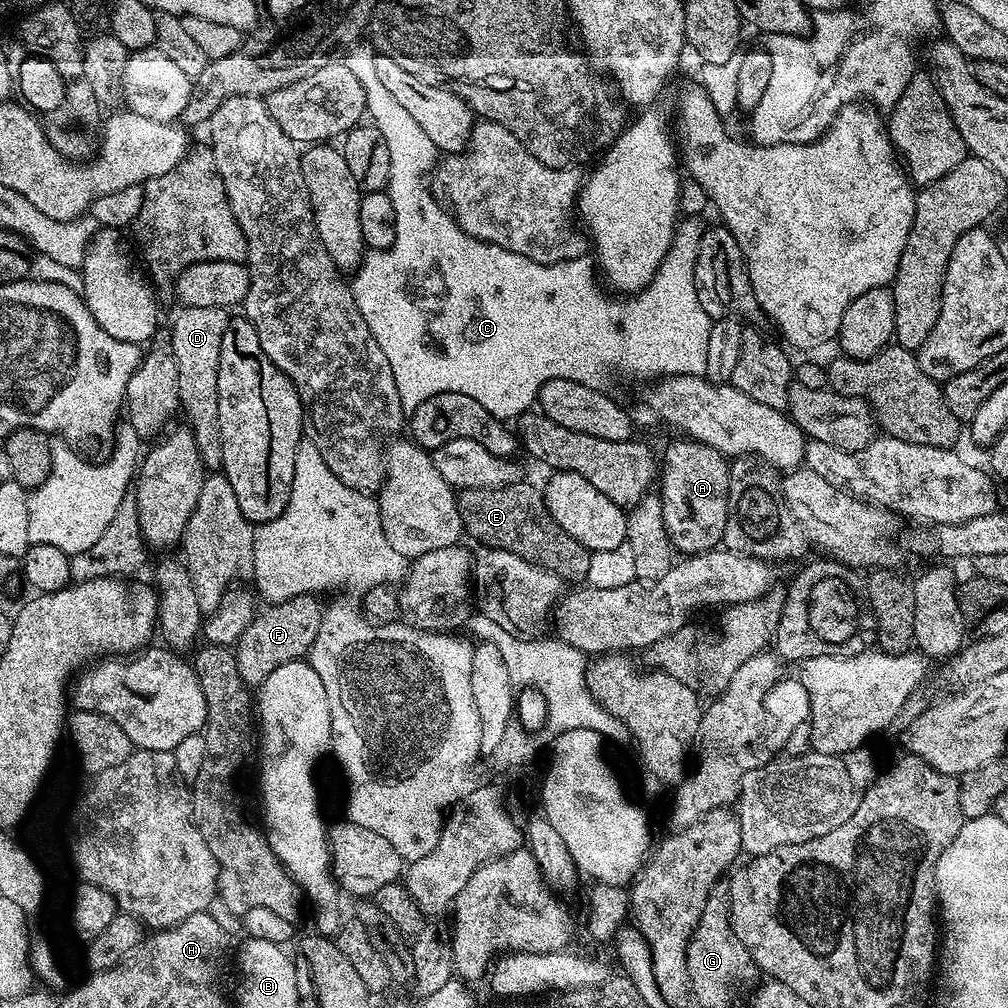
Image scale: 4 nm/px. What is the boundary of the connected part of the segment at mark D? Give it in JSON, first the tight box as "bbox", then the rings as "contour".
{"bbox":[170,308,229,469],"contour":[[[184,308],[172,324],[170,351],[178,366],[178,398],[187,427],[198,446],[205,469],[222,465],[222,430],[218,422],[218,362],[222,354],[222,338],[226,334],[229,313],[222,308]]]}

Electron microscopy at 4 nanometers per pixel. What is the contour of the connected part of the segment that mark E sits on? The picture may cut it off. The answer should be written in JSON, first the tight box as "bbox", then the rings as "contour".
{"bbox":[455,482,592,582],"contour":[[[517,482],[498,488],[462,488],[455,493],[458,524],[477,541],[477,545],[498,550],[510,550],[526,562],[554,574],[562,582],[587,581],[592,552],[573,536],[566,534],[548,512],[539,487]]]}

